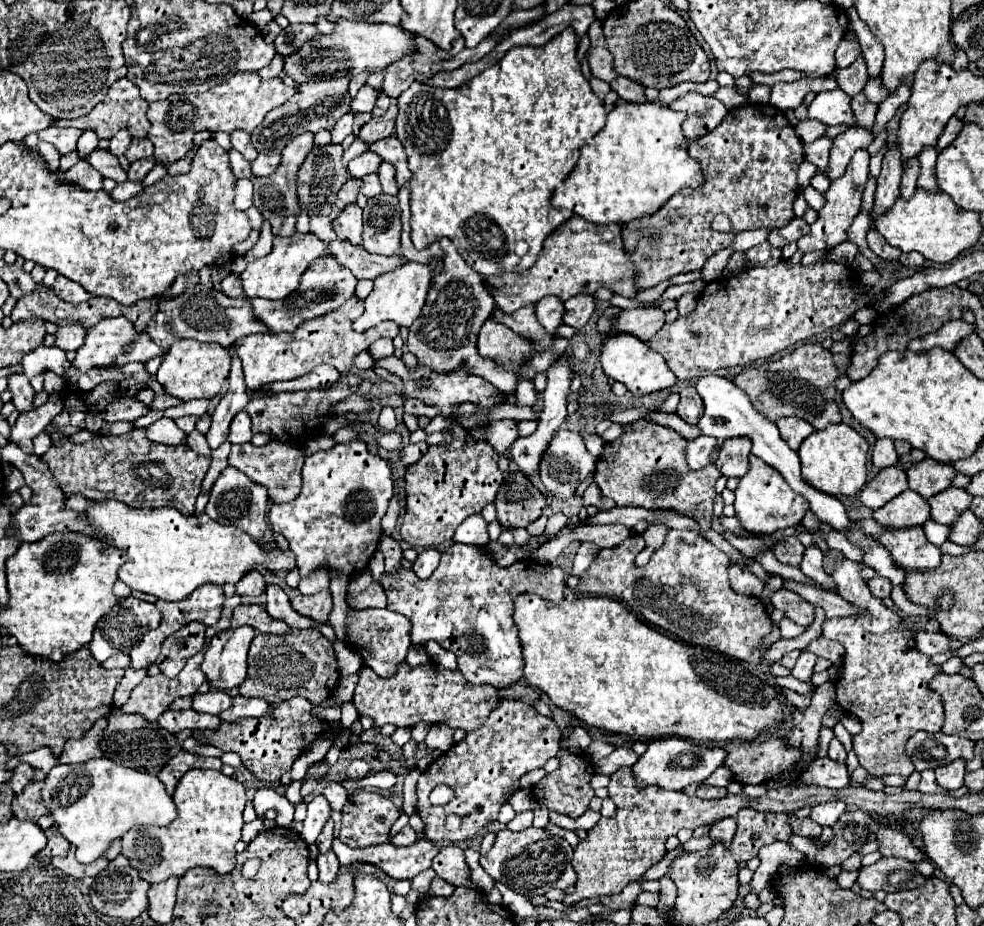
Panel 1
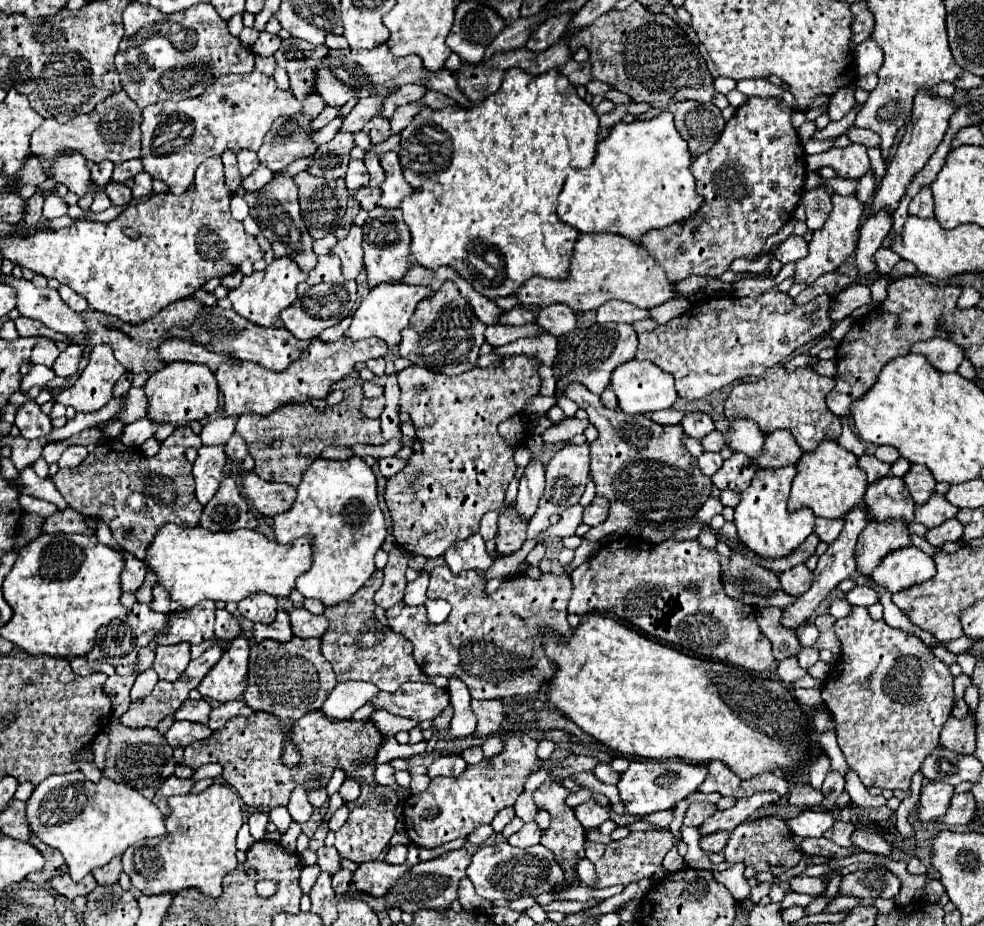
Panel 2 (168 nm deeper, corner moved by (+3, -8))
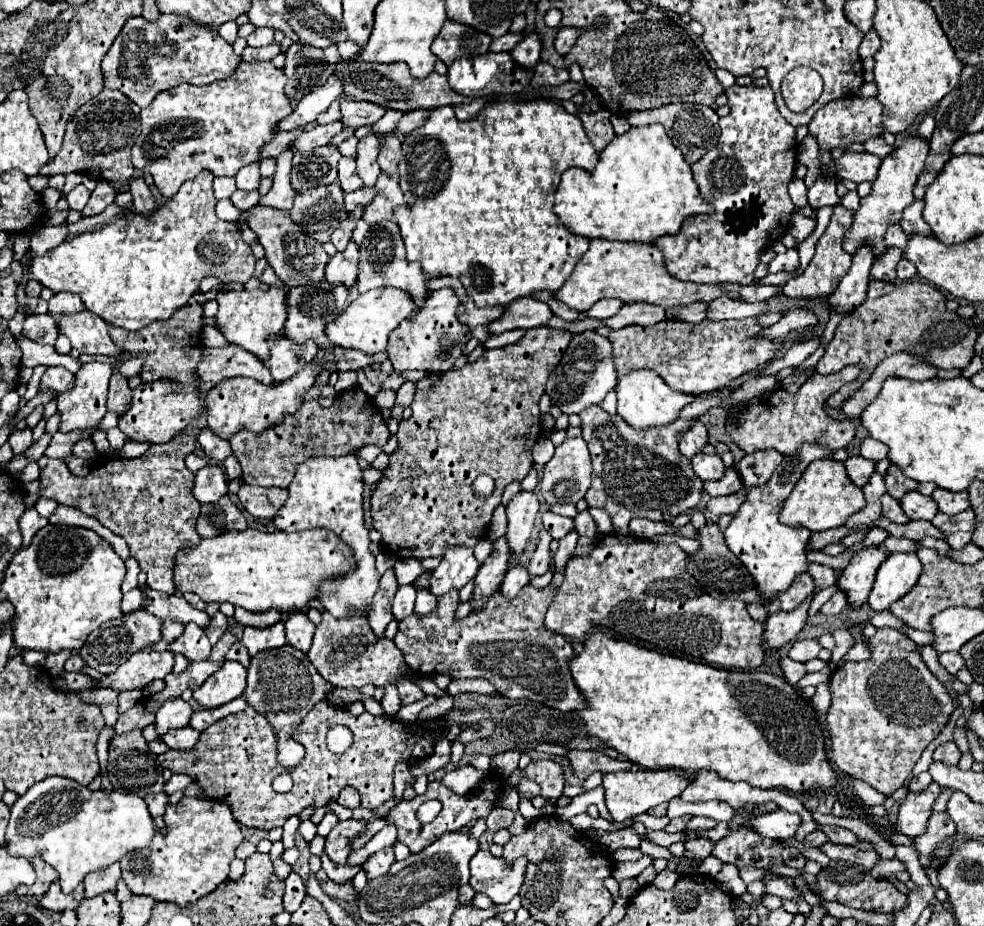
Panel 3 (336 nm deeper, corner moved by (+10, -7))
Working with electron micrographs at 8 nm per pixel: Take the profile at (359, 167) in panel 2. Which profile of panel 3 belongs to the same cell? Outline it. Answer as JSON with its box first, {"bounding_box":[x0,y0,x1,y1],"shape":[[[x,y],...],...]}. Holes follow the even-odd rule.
{"bounding_box":[338,157,364,193],"shape":[[[342,157],[340,159],[340,173],[338,173],[338,181],[340,181],[340,187],[350,193],[350,191],[356,191],[360,187],[364,187],[364,183],[360,181],[358,173],[356,173],[356,163],[354,163],[354,157]]]}

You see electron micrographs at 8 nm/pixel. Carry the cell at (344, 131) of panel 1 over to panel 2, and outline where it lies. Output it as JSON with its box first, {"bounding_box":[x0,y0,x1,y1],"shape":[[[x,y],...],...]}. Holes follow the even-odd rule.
{"bounding_box":[307,132,355,180],"shape":[[[337,132],[337,136],[319,146],[317,154],[313,156],[313,162],[307,166],[307,172],[311,176],[321,176],[329,180],[345,178],[347,164],[349,164],[349,152],[355,146],[353,134],[349,132]]]}

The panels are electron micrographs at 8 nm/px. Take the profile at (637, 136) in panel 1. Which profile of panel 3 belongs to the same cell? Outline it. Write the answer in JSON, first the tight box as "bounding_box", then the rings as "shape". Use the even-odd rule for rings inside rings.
{"bounding_box":[554,125,712,243],"shape":[[[662,125],[630,127],[630,131],[616,135],[600,153],[596,171],[568,169],[562,173],[554,213],[560,221],[576,235],[588,239],[612,239],[612,241],[632,241],[632,243],[652,243],[660,235],[678,233],[682,221],[688,215],[708,213],[712,207],[700,197],[698,185],[692,177],[690,165],[684,161],[682,153],[666,137]]]}

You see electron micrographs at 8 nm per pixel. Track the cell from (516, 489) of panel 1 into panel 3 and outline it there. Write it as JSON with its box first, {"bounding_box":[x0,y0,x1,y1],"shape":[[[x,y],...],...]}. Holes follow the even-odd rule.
{"bounding_box":[472,537,510,611],"shape":[[[498,537],[494,541],[494,551],[482,563],[480,571],[476,573],[476,577],[474,577],[474,593],[472,593],[474,611],[482,609],[484,601],[488,601],[490,593],[494,593],[500,587],[500,583],[502,583],[502,579],[506,575],[506,569],[508,569],[508,557],[510,557],[508,549],[510,549],[508,539]]]}

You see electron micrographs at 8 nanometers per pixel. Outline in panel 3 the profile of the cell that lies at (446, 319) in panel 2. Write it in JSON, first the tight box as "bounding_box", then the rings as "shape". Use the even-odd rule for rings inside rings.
{"bounding_box":[386,289,470,373],"shape":[[[438,289],[428,293],[424,305],[408,319],[404,319],[390,335],[386,353],[394,365],[394,371],[420,369],[426,373],[446,373],[454,367],[456,359],[470,341],[470,327],[460,323],[456,317],[458,305],[460,301],[452,289]]]}

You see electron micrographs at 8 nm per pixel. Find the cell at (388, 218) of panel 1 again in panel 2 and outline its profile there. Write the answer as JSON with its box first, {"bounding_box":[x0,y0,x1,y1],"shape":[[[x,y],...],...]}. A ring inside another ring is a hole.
{"bounding_box":[363,208,411,288],"shape":[[[373,208],[363,226],[363,250],[365,250],[365,270],[367,270],[367,286],[375,288],[379,284],[399,284],[405,272],[411,268],[409,260],[409,228],[403,222],[401,210]]]}

